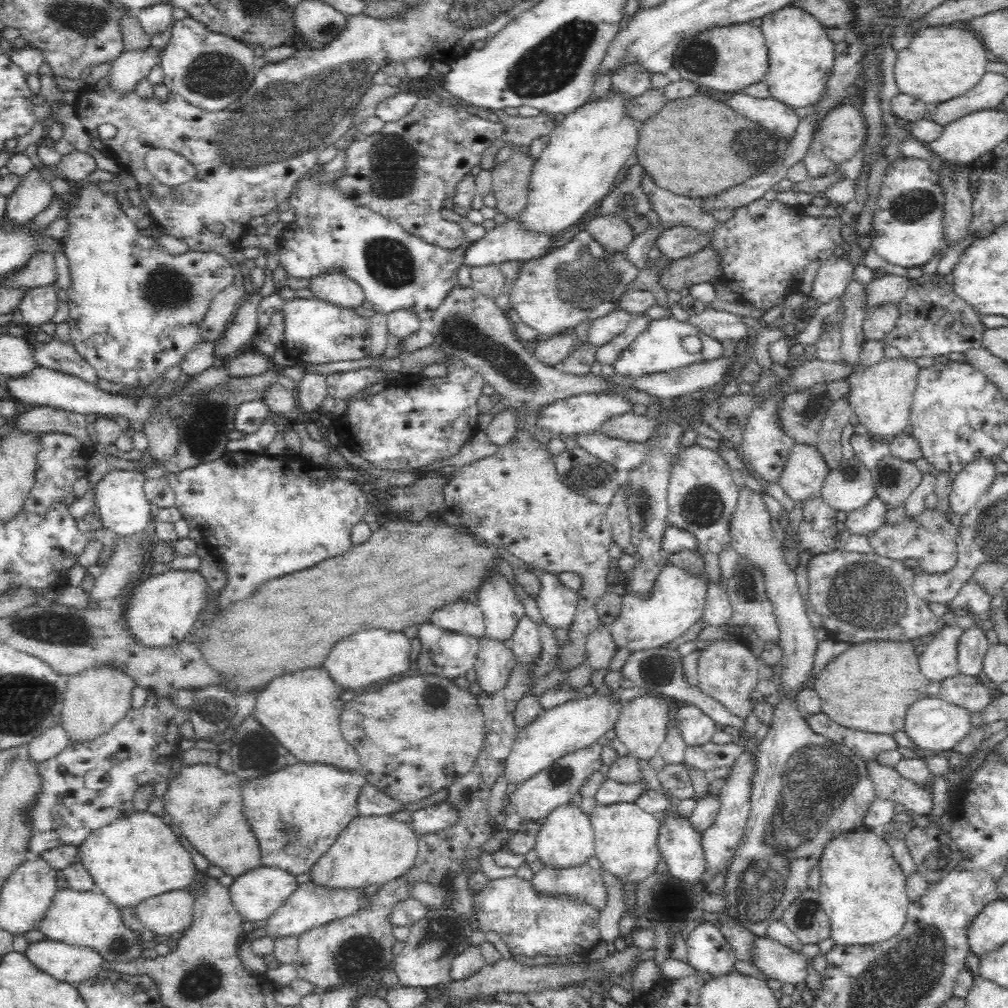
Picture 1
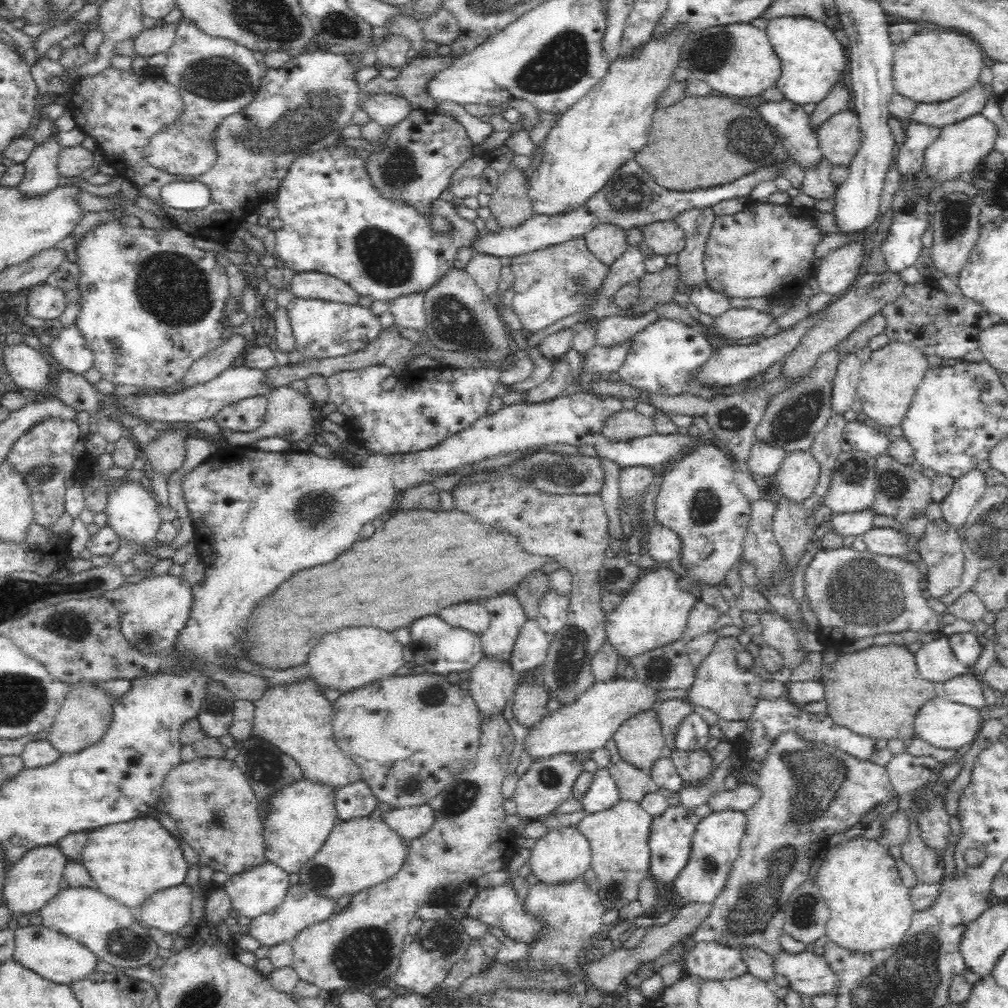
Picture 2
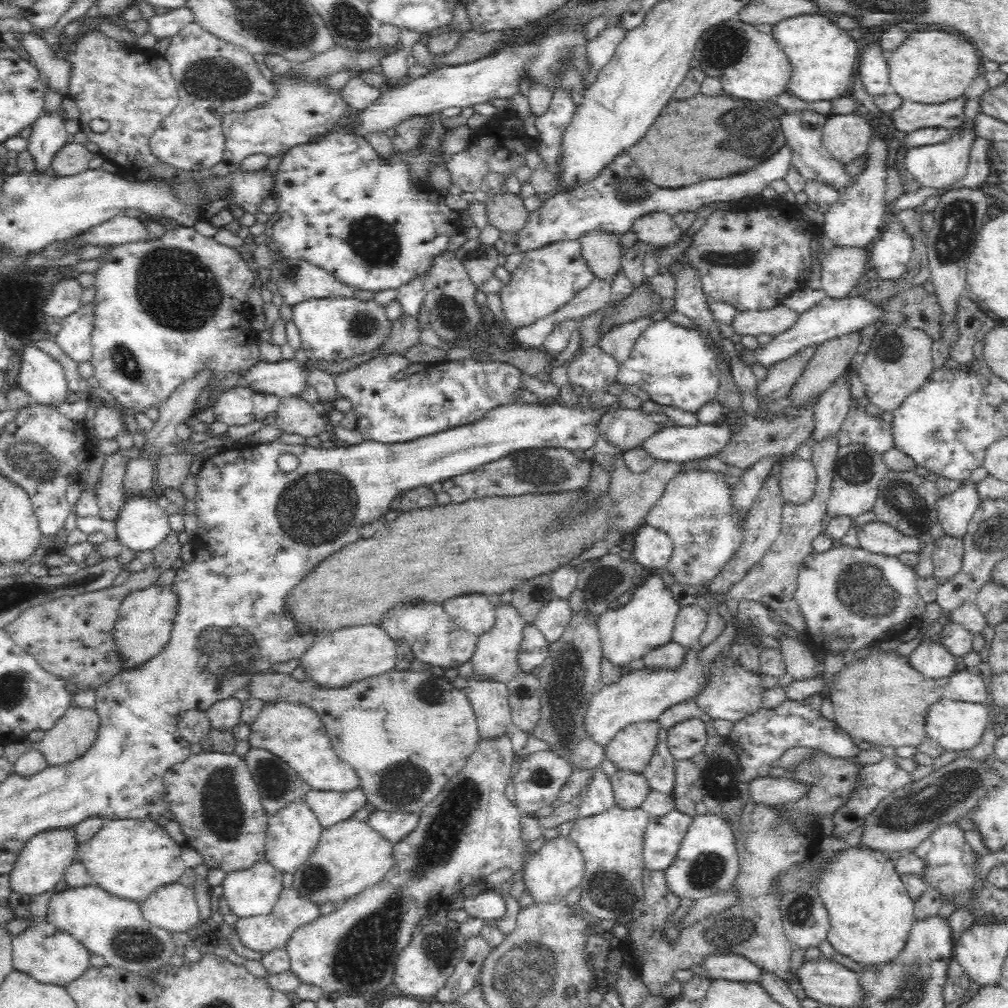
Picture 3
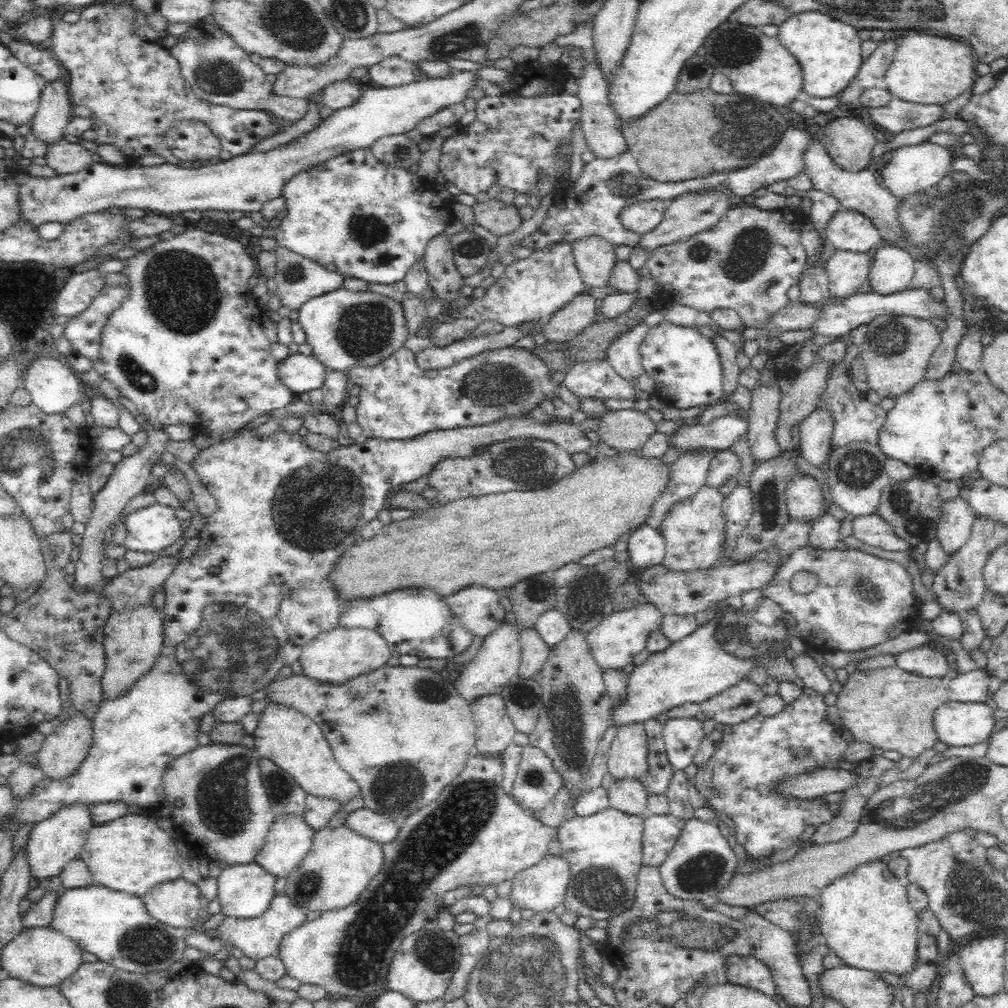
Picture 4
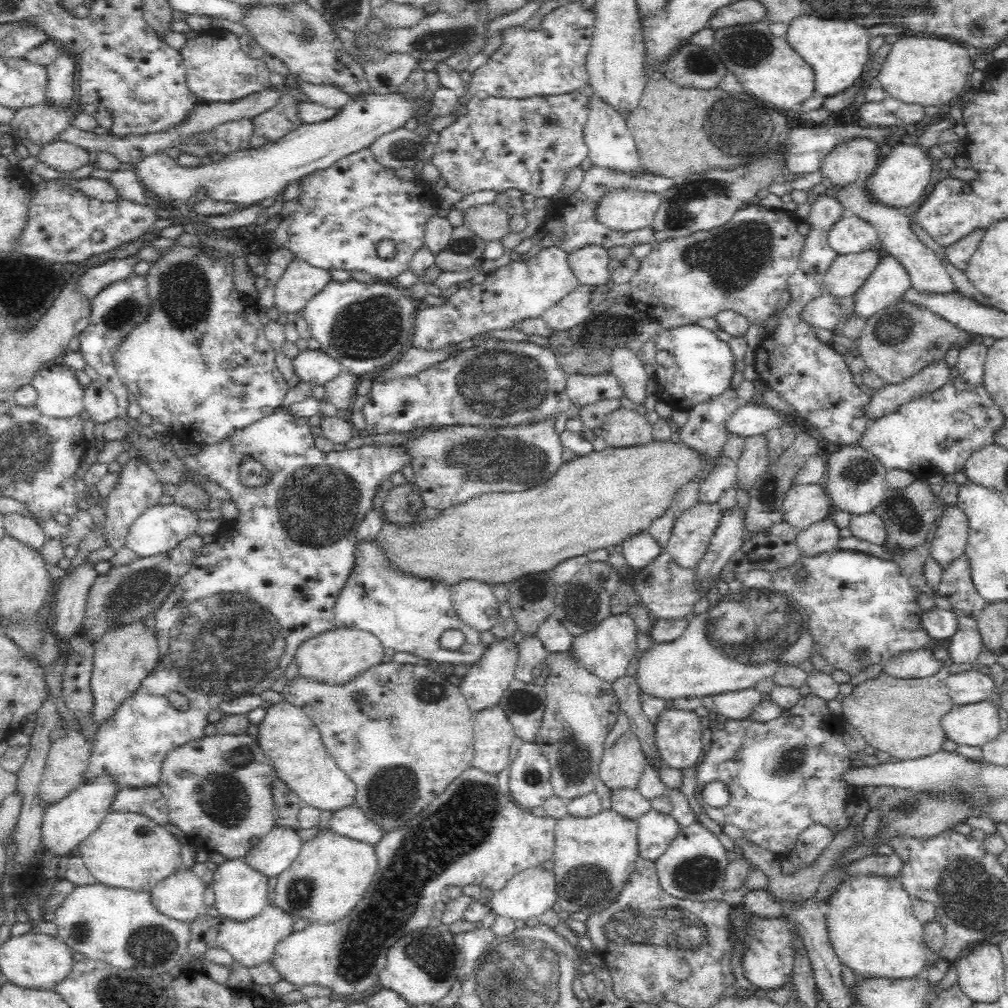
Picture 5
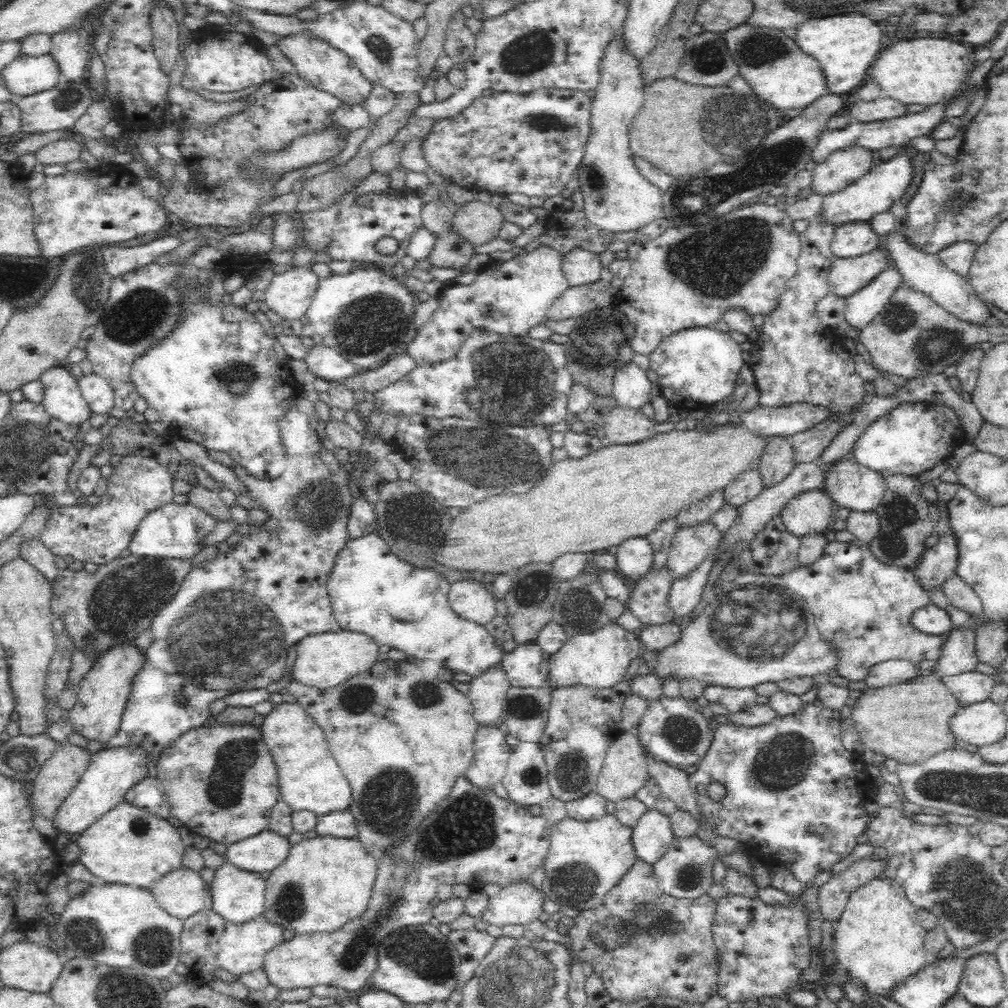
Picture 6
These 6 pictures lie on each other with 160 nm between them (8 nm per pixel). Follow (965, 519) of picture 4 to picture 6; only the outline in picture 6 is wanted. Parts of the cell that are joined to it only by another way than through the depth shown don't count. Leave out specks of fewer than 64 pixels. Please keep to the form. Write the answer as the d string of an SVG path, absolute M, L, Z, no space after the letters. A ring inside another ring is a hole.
M951 528L940 535L936 544L924 552L922 560L910 569L922 588L930 591L936 586L942 586L943 582L955 573L958 556L958 535Z

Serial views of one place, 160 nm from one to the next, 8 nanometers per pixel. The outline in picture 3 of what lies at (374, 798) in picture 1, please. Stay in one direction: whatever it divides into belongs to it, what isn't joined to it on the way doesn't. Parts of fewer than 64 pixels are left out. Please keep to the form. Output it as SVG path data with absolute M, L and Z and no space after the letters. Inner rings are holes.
M360 786L346 792L310 790L305 797L324 829L352 818L356 810L368 804L368 797Z

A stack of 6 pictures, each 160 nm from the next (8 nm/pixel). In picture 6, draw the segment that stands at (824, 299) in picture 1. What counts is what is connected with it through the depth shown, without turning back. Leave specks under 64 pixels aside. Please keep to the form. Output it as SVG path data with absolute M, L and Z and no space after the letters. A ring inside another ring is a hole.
M878 248L862 256L836 257L828 273L829 292L843 299L852 296L889 264L886 254Z

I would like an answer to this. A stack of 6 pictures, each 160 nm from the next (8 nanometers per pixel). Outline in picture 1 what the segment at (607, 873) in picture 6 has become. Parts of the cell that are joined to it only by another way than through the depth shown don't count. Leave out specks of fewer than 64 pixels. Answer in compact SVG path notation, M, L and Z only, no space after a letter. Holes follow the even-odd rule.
M617 802L609 805L596 805L590 814L594 827L595 856L600 866L614 873L624 884L646 880L656 872L662 858L658 848L658 819L635 802Z

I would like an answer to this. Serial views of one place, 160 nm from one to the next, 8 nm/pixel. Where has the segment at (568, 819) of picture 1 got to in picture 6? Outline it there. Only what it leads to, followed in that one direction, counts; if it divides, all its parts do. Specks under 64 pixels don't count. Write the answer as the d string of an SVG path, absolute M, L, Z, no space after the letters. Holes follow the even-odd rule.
M530 879L507 884L496 896L489 897L482 920L498 927L504 924L528 926L543 913L542 906L546 900L542 889L536 888Z

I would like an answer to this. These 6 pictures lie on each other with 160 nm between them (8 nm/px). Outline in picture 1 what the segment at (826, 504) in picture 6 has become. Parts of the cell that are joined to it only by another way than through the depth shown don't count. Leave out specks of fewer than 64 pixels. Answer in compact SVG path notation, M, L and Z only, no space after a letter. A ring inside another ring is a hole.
M796 443L778 485L790 500L799 504L820 495L828 474L828 464L815 445Z

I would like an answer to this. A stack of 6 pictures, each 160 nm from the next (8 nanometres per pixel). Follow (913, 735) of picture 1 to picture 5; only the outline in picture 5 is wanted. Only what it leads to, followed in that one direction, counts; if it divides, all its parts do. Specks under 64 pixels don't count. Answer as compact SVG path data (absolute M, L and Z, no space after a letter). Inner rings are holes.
M987 701L954 705L942 716L941 727L947 740L980 747L1001 731L998 710Z

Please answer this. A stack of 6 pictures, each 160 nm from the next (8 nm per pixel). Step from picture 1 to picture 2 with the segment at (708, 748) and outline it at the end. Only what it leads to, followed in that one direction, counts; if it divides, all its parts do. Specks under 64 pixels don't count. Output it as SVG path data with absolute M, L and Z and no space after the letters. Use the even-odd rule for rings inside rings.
M705 749L672 751L671 757L674 766L685 781L706 781L714 770L712 751Z

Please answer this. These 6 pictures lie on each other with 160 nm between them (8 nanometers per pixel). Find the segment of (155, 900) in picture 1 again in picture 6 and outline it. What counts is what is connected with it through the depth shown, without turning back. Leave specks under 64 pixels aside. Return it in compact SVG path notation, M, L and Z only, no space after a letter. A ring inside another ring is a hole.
M182 866L152 883L150 892L168 914L186 919L204 909L205 883L199 873Z

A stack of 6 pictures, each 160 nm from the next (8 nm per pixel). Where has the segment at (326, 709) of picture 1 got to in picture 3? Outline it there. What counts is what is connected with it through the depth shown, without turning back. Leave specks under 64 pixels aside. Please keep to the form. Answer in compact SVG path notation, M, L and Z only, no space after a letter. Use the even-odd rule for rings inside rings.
M284 700L266 702L250 728L247 739L250 746L266 748L280 759L288 761L311 790L346 792L359 786L356 769L338 757L321 716L309 705Z

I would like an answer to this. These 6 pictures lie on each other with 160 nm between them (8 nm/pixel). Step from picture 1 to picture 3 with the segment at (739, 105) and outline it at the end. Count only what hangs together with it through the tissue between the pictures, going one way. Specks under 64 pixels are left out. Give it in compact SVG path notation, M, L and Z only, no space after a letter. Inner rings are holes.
M809 108L802 110L786 110L778 116L781 129L785 136L785 145L790 149L792 158L791 165L805 179L818 179L824 183L830 183L839 190L845 184L849 183L852 176L848 176L840 164L821 143L822 127L825 125L826 119L830 114L821 114Z

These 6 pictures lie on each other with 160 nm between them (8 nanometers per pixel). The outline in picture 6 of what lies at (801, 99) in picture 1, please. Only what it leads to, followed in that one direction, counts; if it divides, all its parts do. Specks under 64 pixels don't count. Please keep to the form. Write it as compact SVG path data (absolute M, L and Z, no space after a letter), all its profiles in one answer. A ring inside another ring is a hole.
M858 14L806 20L796 26L794 42L804 54L819 62L826 91L840 95L854 91L868 79L867 71L872 60L876 60L877 54L885 46L880 40L883 34L880 26Z

